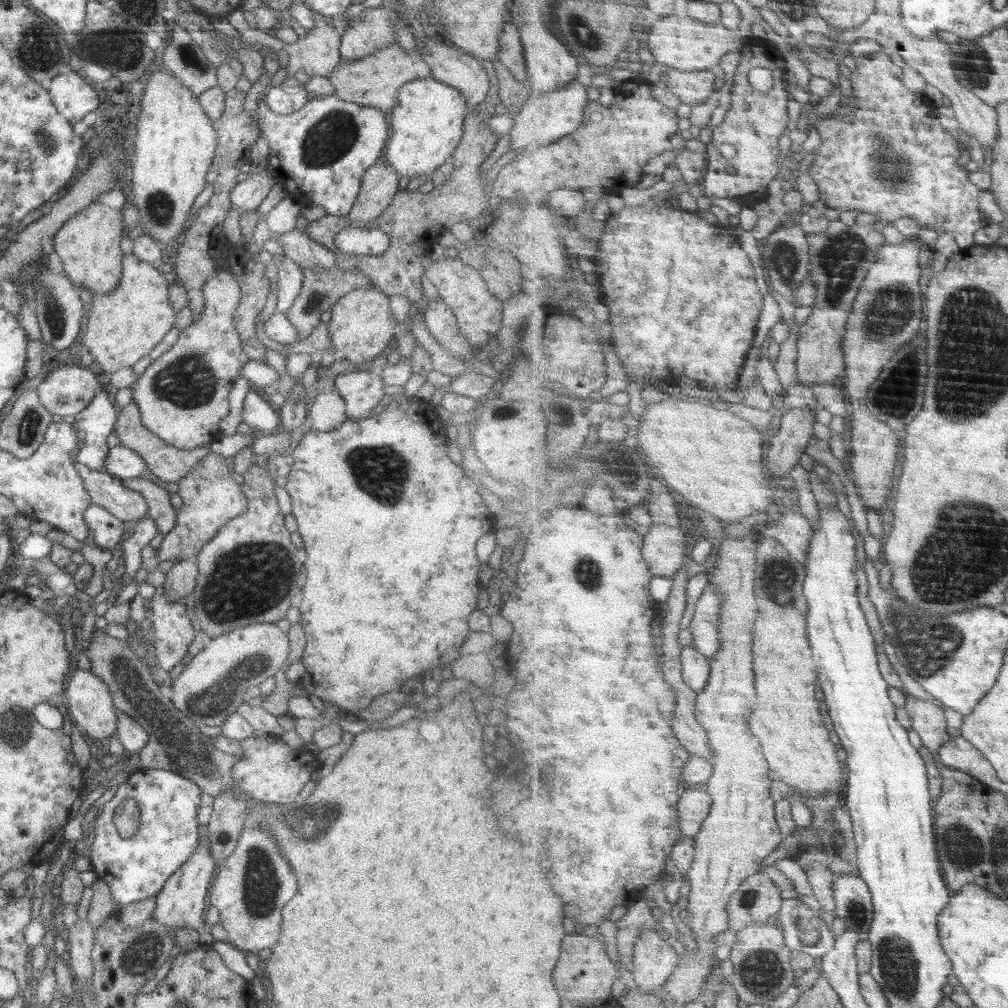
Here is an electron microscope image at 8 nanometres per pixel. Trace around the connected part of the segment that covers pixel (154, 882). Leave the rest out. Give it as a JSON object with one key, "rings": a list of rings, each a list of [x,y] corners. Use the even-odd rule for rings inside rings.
{"rings":[[[138,769],[135,770],[128,781],[120,784],[113,798],[106,802],[98,811],[94,819],[94,839],[92,840],[90,852],[90,870],[97,874],[97,880],[104,881],[110,889],[112,898],[116,902],[113,914],[120,914],[120,910],[128,903],[144,900],[151,896],[157,896],[176,869],[179,869],[203,835],[197,820],[201,801],[201,789],[192,780],[184,778],[172,771],[160,769]],[[125,798],[133,798],[138,803],[140,810],[140,827],[130,839],[122,840],[114,825],[114,812],[120,801]]]}

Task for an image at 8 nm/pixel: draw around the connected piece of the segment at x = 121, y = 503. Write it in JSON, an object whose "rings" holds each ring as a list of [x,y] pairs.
{"rings":[[[78,461],[75,467],[92,504],[105,508],[118,520],[137,522],[149,511],[145,498],[139,492],[124,486],[122,479],[104,471],[92,470]]]}

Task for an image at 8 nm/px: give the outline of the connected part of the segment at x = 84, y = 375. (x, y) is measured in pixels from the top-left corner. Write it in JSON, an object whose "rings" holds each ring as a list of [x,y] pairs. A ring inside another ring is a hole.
{"rings":[[[62,363],[38,383],[37,395],[42,407],[52,416],[80,414],[102,389],[103,379],[78,363]]]}

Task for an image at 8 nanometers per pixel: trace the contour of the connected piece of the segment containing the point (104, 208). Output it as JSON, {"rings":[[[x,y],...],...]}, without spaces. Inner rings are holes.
{"rings":[[[96,198],[96,202],[91,202],[87,207],[84,207],[57,230],[53,240],[56,254],[62,260],[62,268],[66,273],[66,278],[77,289],[80,286],[87,288],[92,293],[92,296],[108,296],[108,294],[112,294],[116,290],[118,282],[122,279],[122,259],[124,255],[120,248],[121,239],[123,238],[122,223],[123,212],[121,208],[111,208],[109,205],[98,202],[98,198]]]}

